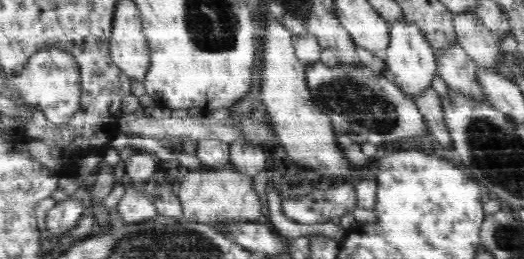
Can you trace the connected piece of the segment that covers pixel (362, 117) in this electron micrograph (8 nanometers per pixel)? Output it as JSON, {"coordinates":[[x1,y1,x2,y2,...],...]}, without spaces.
{"coordinates":[[316,61,307,65,306,82,311,92,313,103,318,109,328,113,333,121,334,135,338,136,338,144,350,146,350,144,384,144,408,136,424,136,428,134,428,126,424,124,423,114,418,110,416,103,398,87,392,78,385,74,376,73,361,62,353,67,336,65,329,67,322,61]]}

